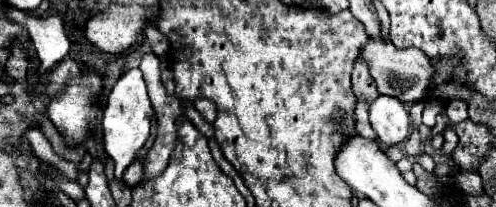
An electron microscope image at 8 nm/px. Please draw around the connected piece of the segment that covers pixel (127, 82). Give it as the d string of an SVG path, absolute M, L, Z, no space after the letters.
M131 68L121 74L117 84L107 96L107 104L103 108L101 130L103 130L103 148L115 162L115 180L121 180L125 168L135 160L135 154L143 148L151 134L153 108L147 94L147 86L139 68Z

